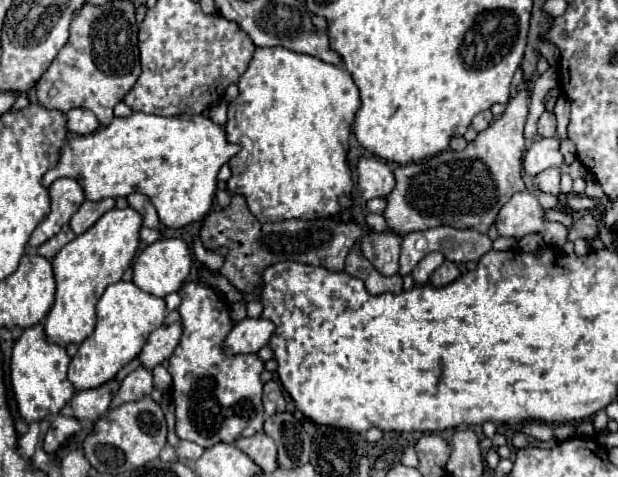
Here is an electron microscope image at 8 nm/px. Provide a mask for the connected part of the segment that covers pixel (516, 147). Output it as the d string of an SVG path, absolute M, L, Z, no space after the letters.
M522 80L516 88L516 96L510 98L506 110L500 118L496 118L486 130L482 130L474 142L462 152L444 150L432 158L412 162L406 166L398 166L394 170L396 186L390 196L386 196L386 210L384 218L394 234L408 234L414 230L428 230L434 226L452 226L452 228L474 228L478 232L488 232L494 224L500 208L512 198L512 194L522 192L526 186L522 182L522 154L524 154L524 124L528 118L528 96L530 96L530 82Z

